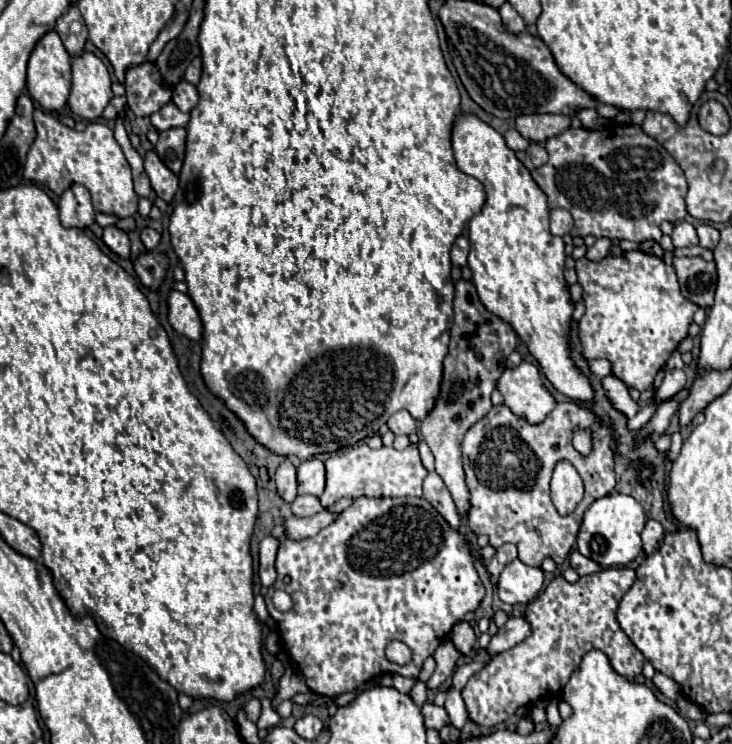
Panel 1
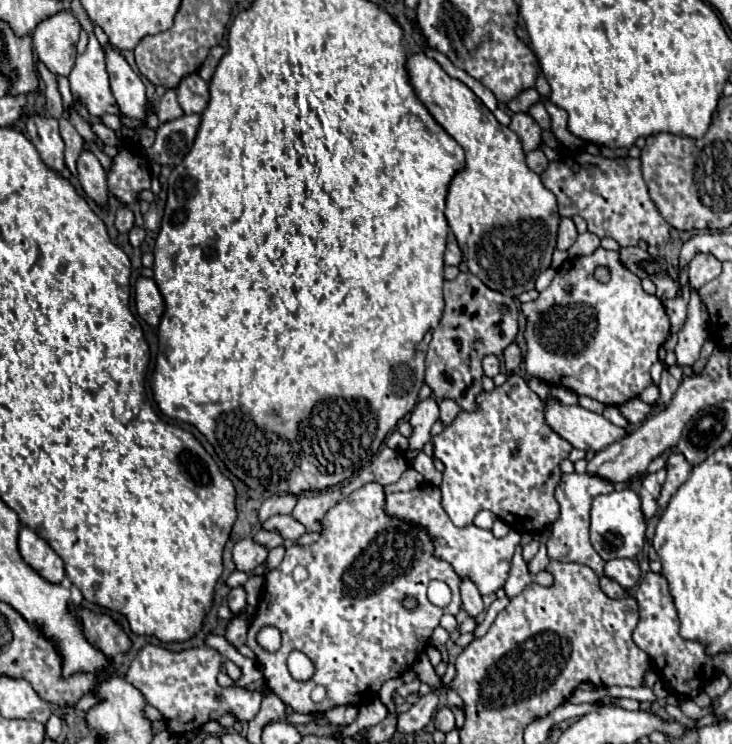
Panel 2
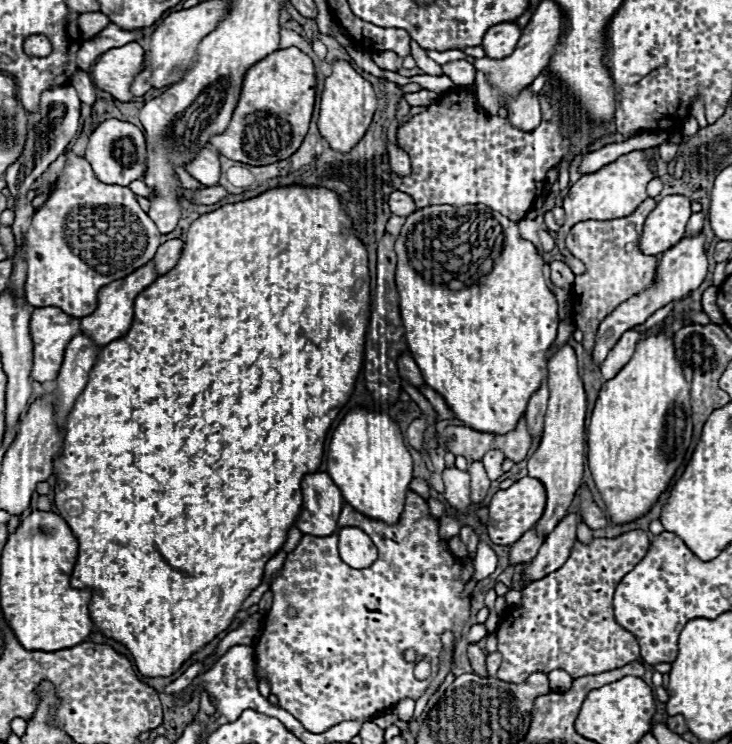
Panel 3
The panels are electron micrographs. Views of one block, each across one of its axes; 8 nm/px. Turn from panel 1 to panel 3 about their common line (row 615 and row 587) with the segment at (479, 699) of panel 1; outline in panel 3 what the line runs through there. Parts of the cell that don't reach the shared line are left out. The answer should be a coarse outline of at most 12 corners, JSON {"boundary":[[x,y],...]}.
{"boundary":[[642,530],[576,542],[496,630],[498,680],[638,660],[614,620]]}

